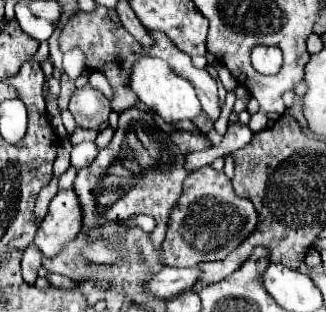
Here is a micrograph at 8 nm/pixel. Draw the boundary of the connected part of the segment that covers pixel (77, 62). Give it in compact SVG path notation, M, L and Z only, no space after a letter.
M72 48L72 50L66 50L64 52L64 72L72 78L72 80L76 80L82 72L86 72L88 70L88 66L86 66L86 62L84 62L84 52L82 50L76 50L76 48Z

